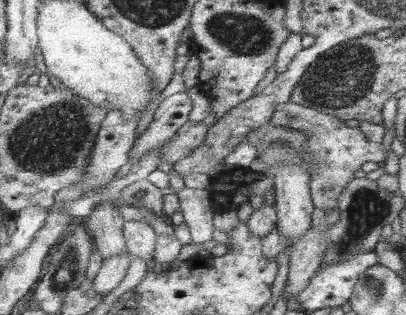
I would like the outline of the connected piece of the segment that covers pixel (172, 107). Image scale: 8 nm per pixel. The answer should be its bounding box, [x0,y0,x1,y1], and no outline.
[130,93,194,162]

